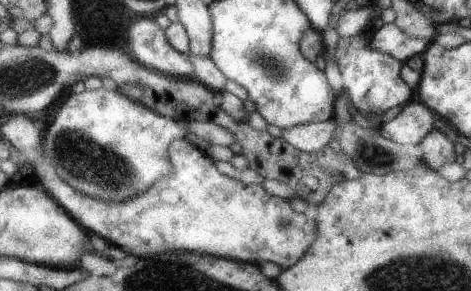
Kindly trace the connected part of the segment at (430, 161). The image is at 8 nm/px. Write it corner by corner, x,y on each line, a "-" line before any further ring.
431,129
418,144
422,150
422,162
430,169
437,171
444,164
455,160
453,143
437,129

